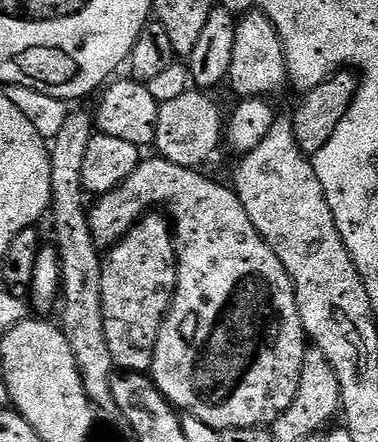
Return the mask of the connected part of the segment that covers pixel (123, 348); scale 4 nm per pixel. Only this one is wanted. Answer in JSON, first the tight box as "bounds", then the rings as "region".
{"bounds":[101,211,179,373],"region":[[[152,211],[130,229],[120,241],[106,250],[102,258],[101,311],[105,319],[105,339],[113,354],[116,370],[147,373],[153,363],[157,335],[171,306],[179,278],[179,254],[175,248],[173,226],[162,212]]]}

